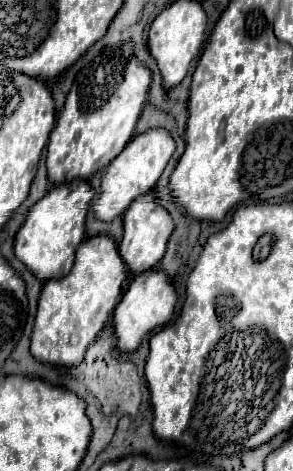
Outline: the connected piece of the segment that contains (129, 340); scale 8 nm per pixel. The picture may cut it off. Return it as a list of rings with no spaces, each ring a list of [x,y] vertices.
[[[153,268],[153,270],[147,270],[139,276],[135,276],[113,312],[119,350],[121,352],[137,350],[141,340],[147,334],[151,334],[155,328],[165,326],[167,322],[171,322],[171,318],[175,314],[175,304],[177,304],[177,294],[169,282],[169,276],[161,268]]]

